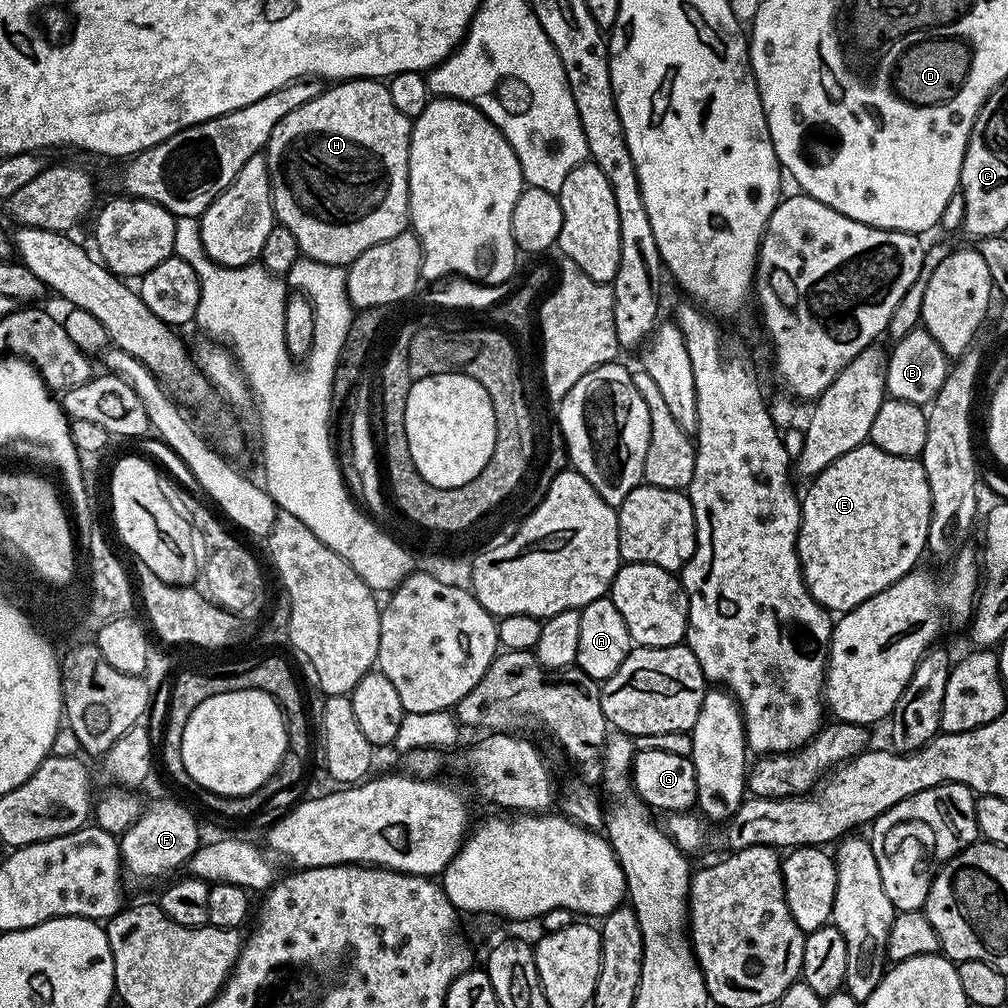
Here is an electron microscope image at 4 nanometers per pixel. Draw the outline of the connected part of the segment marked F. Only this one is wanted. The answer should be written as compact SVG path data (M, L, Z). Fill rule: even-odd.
M156 800L143 809L141 815L119 837L120 858L125 873L140 880L155 876L171 877L175 868L183 869L202 843L200 828L192 812L176 800Z

